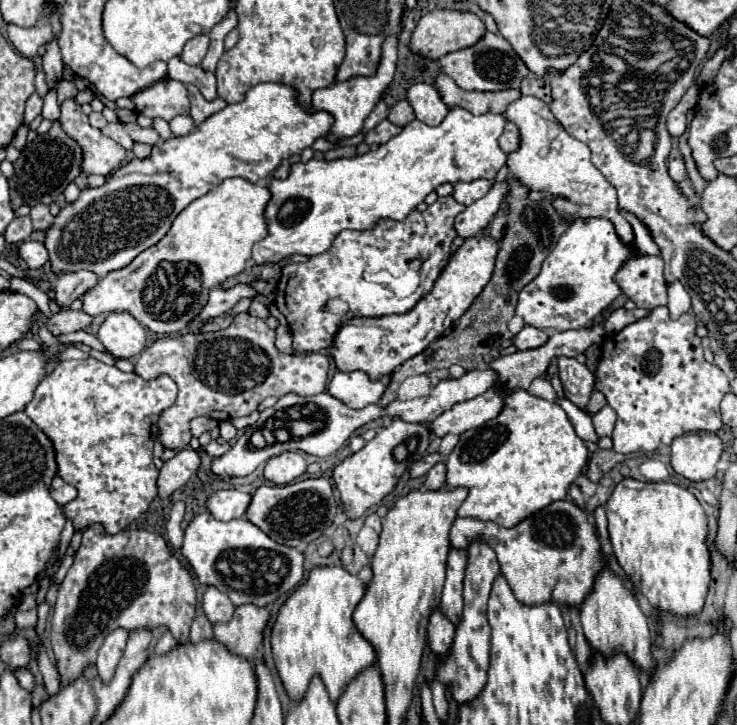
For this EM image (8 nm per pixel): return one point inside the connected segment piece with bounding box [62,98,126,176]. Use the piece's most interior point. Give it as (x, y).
(102, 156)

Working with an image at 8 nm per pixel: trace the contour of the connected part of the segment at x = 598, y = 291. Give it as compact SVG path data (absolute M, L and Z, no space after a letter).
M620 210L620 214L624 214L632 226L632 246L616 238L616 228L606 218L576 218L570 224L570 228L560 236L554 250L544 260L540 274L520 292L516 314L522 316L526 324L540 330L572 330L588 326L594 316L598 316L614 298L622 294L614 276L620 266L632 258L632 254L660 256L660 248L656 246L644 222L626 210Z

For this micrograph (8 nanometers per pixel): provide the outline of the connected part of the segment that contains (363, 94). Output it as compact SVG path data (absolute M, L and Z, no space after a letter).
M386 36L382 42L382 54L380 54L380 64L372 76L352 76L346 82L334 82L332 86L320 88L312 96L312 106L310 110L326 110L334 116L332 130L328 134L328 140L336 142L338 138L344 136L354 136L362 130L364 120L376 106L376 102L384 96L384 90L392 84L392 76L396 70L396 48L398 48L398 36Z

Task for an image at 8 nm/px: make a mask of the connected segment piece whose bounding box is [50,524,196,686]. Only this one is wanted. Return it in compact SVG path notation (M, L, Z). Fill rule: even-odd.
M92 524L82 534L82 544L54 604L50 636L62 686L76 680L86 666L94 664L102 640L116 626L128 632L166 626L178 642L186 642L194 616L194 578L172 554L162 534L130 528L108 534L104 526Z

